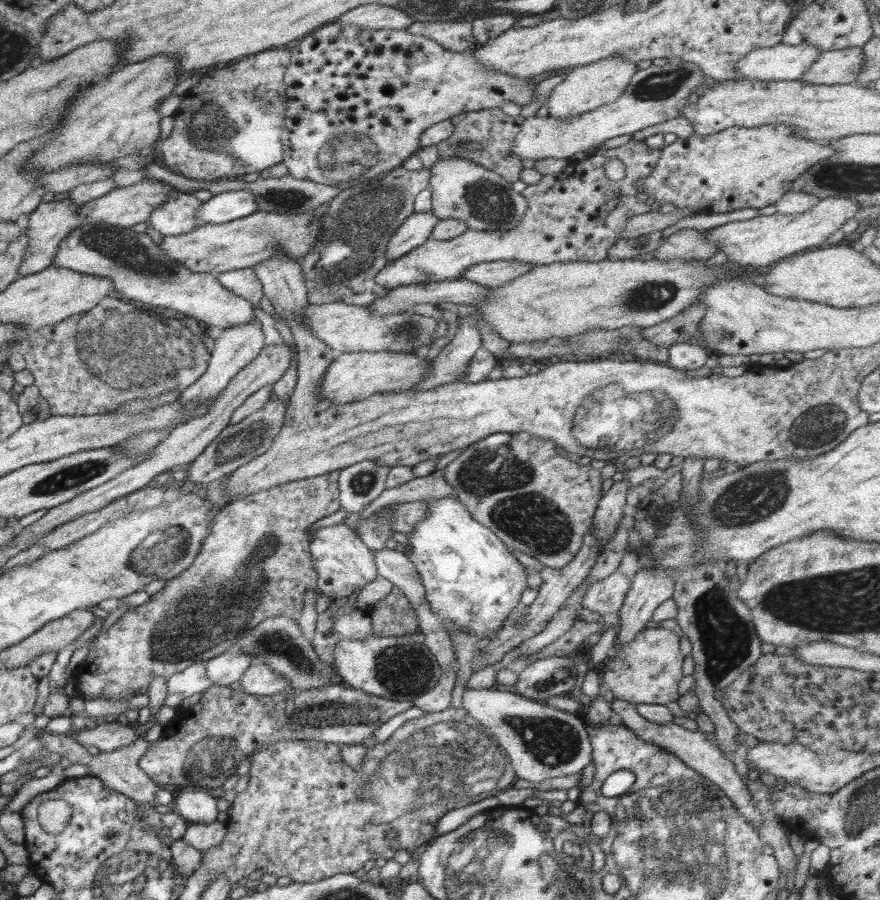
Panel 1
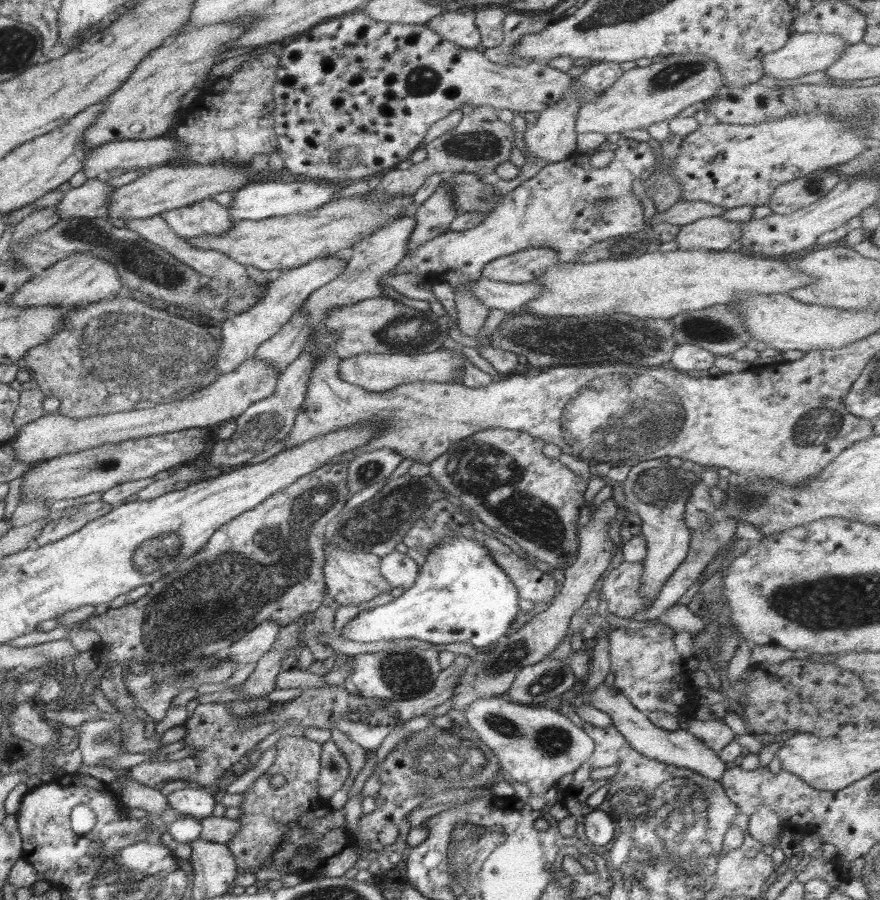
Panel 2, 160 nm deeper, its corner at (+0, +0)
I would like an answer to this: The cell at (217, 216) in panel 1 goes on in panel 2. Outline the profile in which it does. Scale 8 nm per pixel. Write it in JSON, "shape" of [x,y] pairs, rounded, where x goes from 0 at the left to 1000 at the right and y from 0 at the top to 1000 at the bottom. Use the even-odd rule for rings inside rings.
{"shape":[[[305,201],[284,203],[266,214],[266,226],[259,229],[261,238],[270,244],[300,244],[308,240],[330,240],[359,233],[376,224],[377,218],[399,202],[373,203],[372,201],[333,201],[320,203]]]}

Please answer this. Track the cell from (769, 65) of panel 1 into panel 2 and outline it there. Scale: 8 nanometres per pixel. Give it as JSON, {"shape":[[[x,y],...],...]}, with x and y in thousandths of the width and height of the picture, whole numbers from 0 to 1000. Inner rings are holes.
{"shape":[[[902,37],[897,40],[894,48],[889,53],[867,62],[867,80],[891,89],[907,88],[923,80],[938,80],[957,62],[963,50],[959,43],[941,37]]]}

